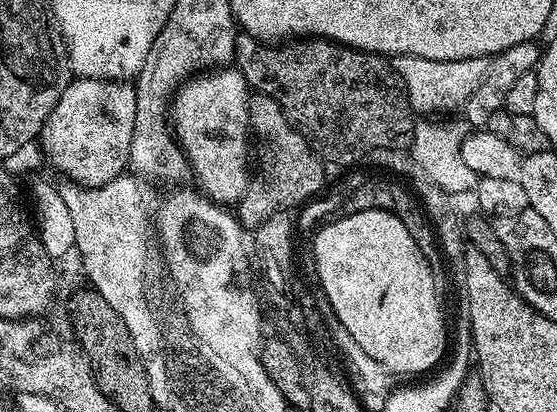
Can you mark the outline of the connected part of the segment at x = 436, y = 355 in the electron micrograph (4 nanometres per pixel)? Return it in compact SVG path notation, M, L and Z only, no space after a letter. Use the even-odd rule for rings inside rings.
M365 210L359 211L355 215L346 215L344 218L338 218L335 222L328 221L320 227L319 231L314 233L313 238L314 251L314 273L319 280L319 286L323 289L326 305L333 308L333 312L337 314L337 318L345 324L345 329L361 344L361 348L365 350L373 359L379 361L388 371L396 376L402 374L423 374L426 370L431 370L435 365L444 361L442 350L449 343L449 326L444 320L443 310L439 307L439 290L435 287L437 277L434 270L431 269L429 260L425 260L425 256L421 252L421 248L417 248L417 240L413 240L413 236L409 232L409 228L403 222L402 218L396 213L388 210Z

